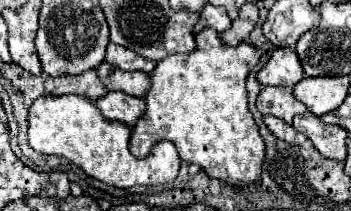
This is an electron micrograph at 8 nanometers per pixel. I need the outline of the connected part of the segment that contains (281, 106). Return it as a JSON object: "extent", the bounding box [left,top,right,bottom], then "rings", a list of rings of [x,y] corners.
{"extent":[256,86,306,124],"rings":[[[264,86],[264,90],[258,94],[256,108],[260,114],[272,114],[276,118],[282,118],[286,124],[292,124],[292,118],[296,114],[304,114],[306,108],[292,96],[292,88],[280,88],[280,86]]]}

